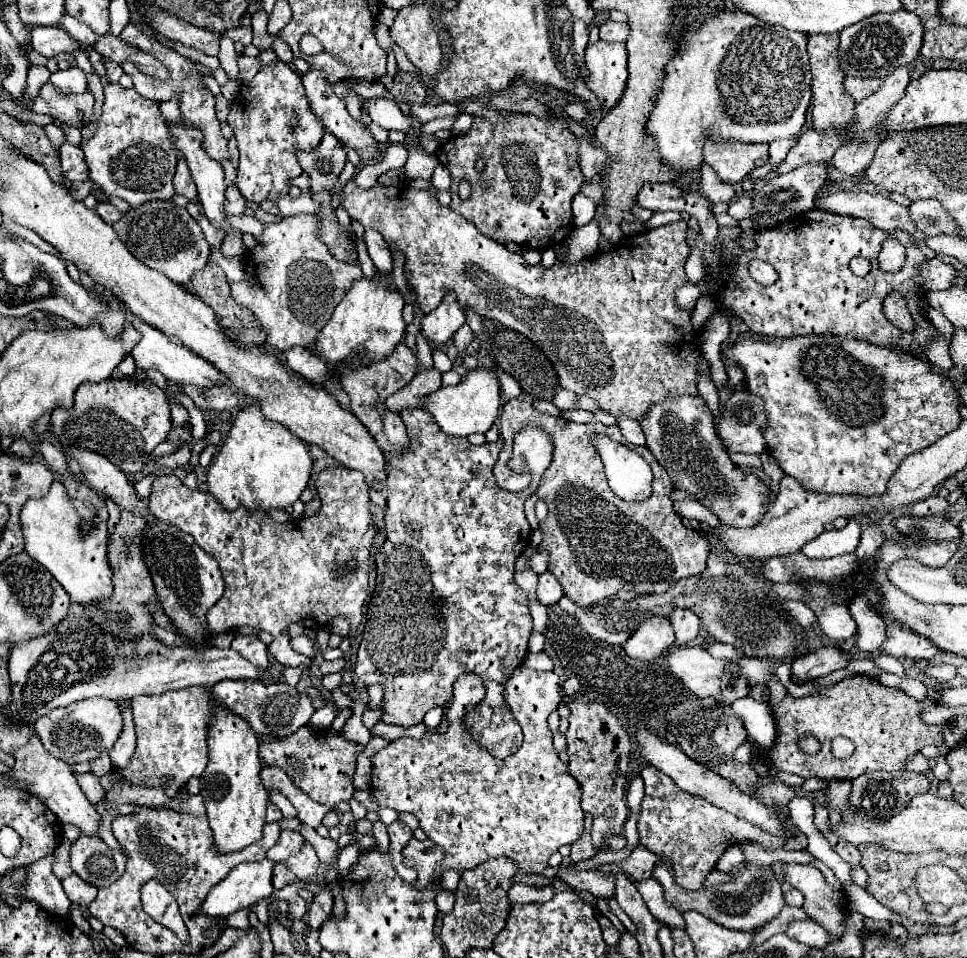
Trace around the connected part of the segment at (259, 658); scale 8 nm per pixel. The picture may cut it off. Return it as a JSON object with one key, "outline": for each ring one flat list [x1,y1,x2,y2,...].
{"outline":[[235,636,235,640,231,642,231,648,237,650,243,658,247,658,251,664,255,664,261,670,269,666,267,646,257,636]]}

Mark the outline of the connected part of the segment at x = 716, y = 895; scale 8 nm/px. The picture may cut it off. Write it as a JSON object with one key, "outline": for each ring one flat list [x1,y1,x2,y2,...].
{"outline":[[659,862,653,870,653,878,663,886,665,900,679,912,697,910,709,920,733,930,755,930,777,918,777,914,783,908,783,896,781,896,781,884,777,882,771,866,757,866,747,862,739,870,729,874,733,876,731,882,717,886,703,886,697,892,689,892,675,882,672,871,663,862]]}

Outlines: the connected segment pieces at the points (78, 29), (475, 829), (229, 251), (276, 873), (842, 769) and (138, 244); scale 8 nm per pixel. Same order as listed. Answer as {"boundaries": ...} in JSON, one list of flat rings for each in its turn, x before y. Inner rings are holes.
{"boundaries":[[[63,16,61,18,61,28,67,30,67,34,71,38,75,38,79,44,87,46,89,50,93,50,95,42,97,42,97,36,83,24,83,22,77,22,77,18,69,18,69,16]],[[517,668,505,682,505,698,509,698,509,708,519,726,523,728,521,748,507,760,493,758,489,764,489,776,485,776,485,752,479,744,471,742,471,736,463,730,463,716,473,710,483,700,483,682,477,674,461,674,453,684,453,700,445,712,449,722,447,732,425,732,421,740,399,738,389,742,387,748,377,752,371,770,371,792,379,806,393,808,397,814,409,812,419,820,425,836,435,842,445,858,437,868,437,876,445,870,457,870,463,874,489,858,511,858,521,874,541,874,547,860,563,844,573,844,583,832,583,808,581,808,581,788,577,780,569,774,567,764,557,756,551,740,551,730,547,726,547,716,559,706,559,676,555,672,535,672,529,668]],[[233,230,231,234,227,234,223,246,221,246,221,252,223,256,231,258,231,256,241,256,245,252,245,244,241,242,241,232,239,230]],[[275,864,275,870,273,870,273,886,275,886,275,890,281,890,283,886,293,884,295,880,297,880,295,874,285,864]],[[857,674,845,678,843,682,817,688,805,698,793,698,791,694,785,694,785,698,771,708,777,730,775,742,763,756,755,754,755,758,767,762,777,772,791,772,801,778,817,776,825,780,853,780,871,770,905,770,905,762,909,760,909,756,917,754,925,746,939,746,943,742,943,726,925,724,921,712,925,706,937,704,937,698,945,692,945,688,949,686,929,682,927,696,919,702,899,688,883,686,877,678],[805,734,811,734,821,742,819,754,807,756,797,748,797,740],[835,736,845,736,855,744,855,752,851,758,833,758,831,740]],[[151,200,139,208,127,210,115,230,139,262,165,274,177,284,187,284,191,274,209,262,209,244,201,226,189,216,187,208,179,208,173,200]]]}

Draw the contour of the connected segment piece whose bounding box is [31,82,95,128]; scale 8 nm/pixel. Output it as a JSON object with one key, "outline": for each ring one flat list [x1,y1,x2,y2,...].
{"outline":[[49,82,41,86,31,110,37,114,49,114,63,124,83,128,83,124,93,118,93,94,87,90,83,94,61,94]]}

